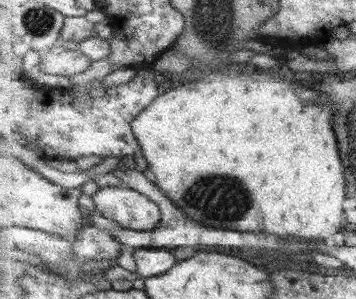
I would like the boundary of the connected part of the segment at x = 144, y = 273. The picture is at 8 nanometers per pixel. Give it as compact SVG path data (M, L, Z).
M169 249L136 250L134 257L134 264L137 266L135 275L140 279L164 275L177 264L176 257Z

